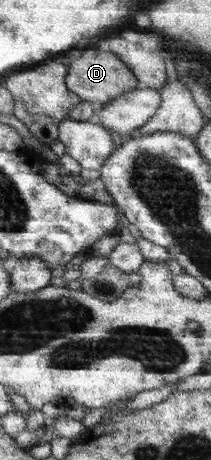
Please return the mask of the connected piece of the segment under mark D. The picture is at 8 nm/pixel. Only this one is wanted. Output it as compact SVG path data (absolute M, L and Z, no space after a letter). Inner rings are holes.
M106 48L89 49L85 53L80 53L79 59L68 62L68 64L69 70L66 78L68 89L77 93L84 101L96 106L105 106L140 87L140 81L134 71Z

